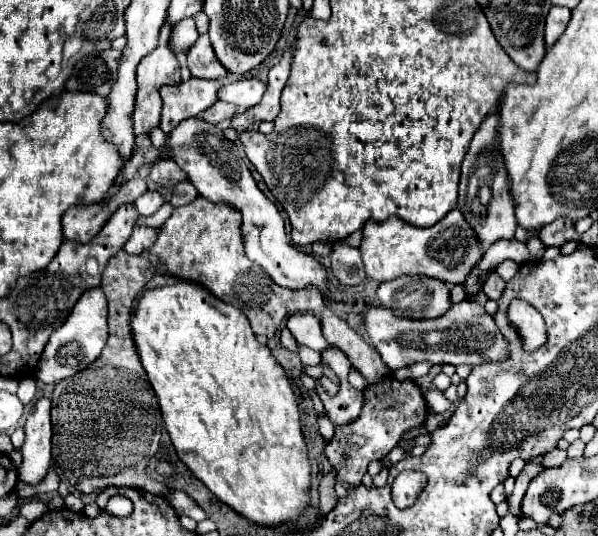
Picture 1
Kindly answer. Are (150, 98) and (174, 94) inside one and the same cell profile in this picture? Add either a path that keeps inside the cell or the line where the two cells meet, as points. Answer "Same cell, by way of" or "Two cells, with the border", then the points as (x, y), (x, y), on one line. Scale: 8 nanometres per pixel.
Two cells, with the border (159, 125), (163, 107), (163, 101), (159, 90), (164, 85), (169, 85), (171, 83), (177, 83), (181, 81)

